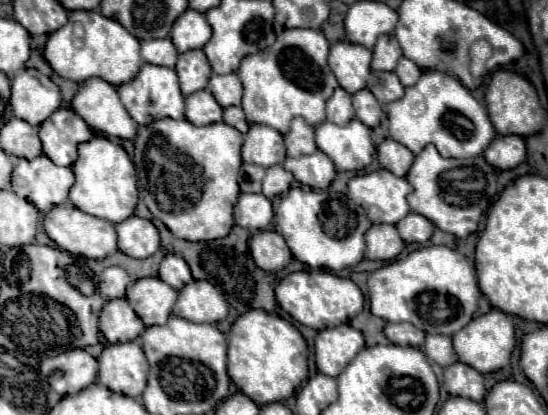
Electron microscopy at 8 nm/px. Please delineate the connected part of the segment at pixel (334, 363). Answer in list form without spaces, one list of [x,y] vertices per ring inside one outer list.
[[[348,324],[320,330],[316,336],[316,366],[326,376],[338,376],[364,348],[364,336]]]

